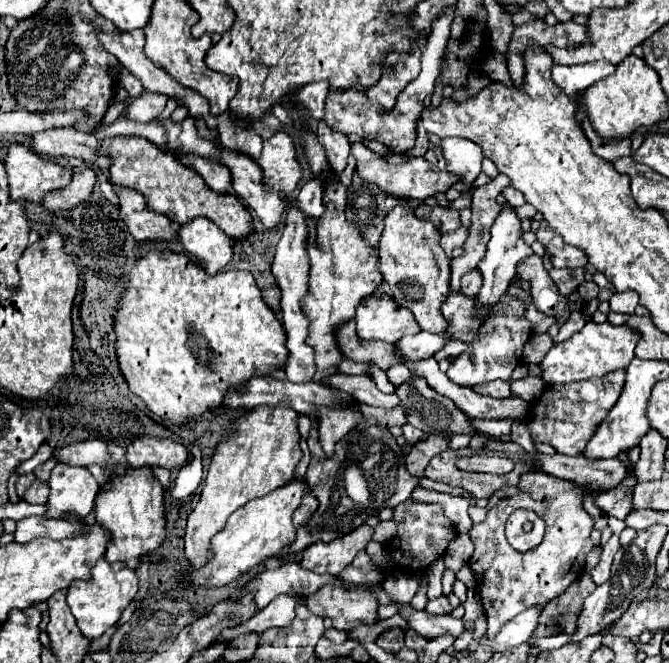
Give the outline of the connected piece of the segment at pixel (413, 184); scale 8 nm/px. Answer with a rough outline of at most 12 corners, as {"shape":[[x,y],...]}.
{"shape":[[352,144],[356,172],[396,198],[426,200],[458,176],[424,158],[388,164]]}

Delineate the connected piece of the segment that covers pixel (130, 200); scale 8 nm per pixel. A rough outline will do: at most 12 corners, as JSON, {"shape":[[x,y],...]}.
{"shape":[[114,188],[134,240],[176,240],[172,222],[142,194]]}

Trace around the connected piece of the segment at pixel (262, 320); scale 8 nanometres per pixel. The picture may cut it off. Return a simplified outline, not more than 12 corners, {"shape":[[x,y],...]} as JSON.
{"shape":[[152,250],[120,370],[178,426],[288,360],[250,272]]}

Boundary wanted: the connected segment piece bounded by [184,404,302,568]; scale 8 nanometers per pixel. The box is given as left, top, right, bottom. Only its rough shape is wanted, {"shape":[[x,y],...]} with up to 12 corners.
{"shape":[[256,406],[218,444],[186,524],[192,568],[234,510],[294,478],[298,412]]}

